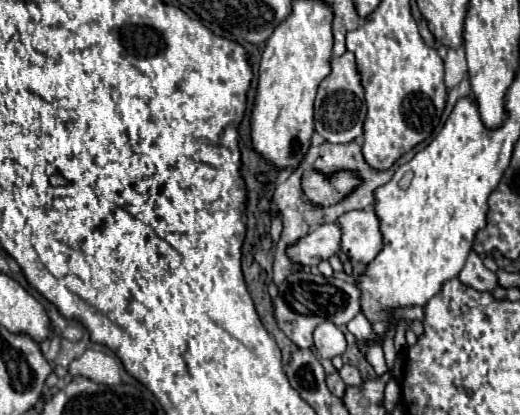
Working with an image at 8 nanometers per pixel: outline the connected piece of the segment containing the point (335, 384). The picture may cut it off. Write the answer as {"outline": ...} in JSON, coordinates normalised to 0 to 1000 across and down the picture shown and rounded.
{"outline":[[[635,899],[635,904],[627,908],[627,928],[631,928],[631,937],[635,937],[646,957],[658,957],[658,952],[662,952],[665,928],[658,923],[658,913],[654,913],[650,899]]]}

